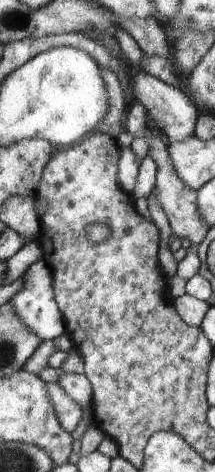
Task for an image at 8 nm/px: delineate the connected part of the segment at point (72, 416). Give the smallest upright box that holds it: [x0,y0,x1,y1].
[45,382,83,434]

